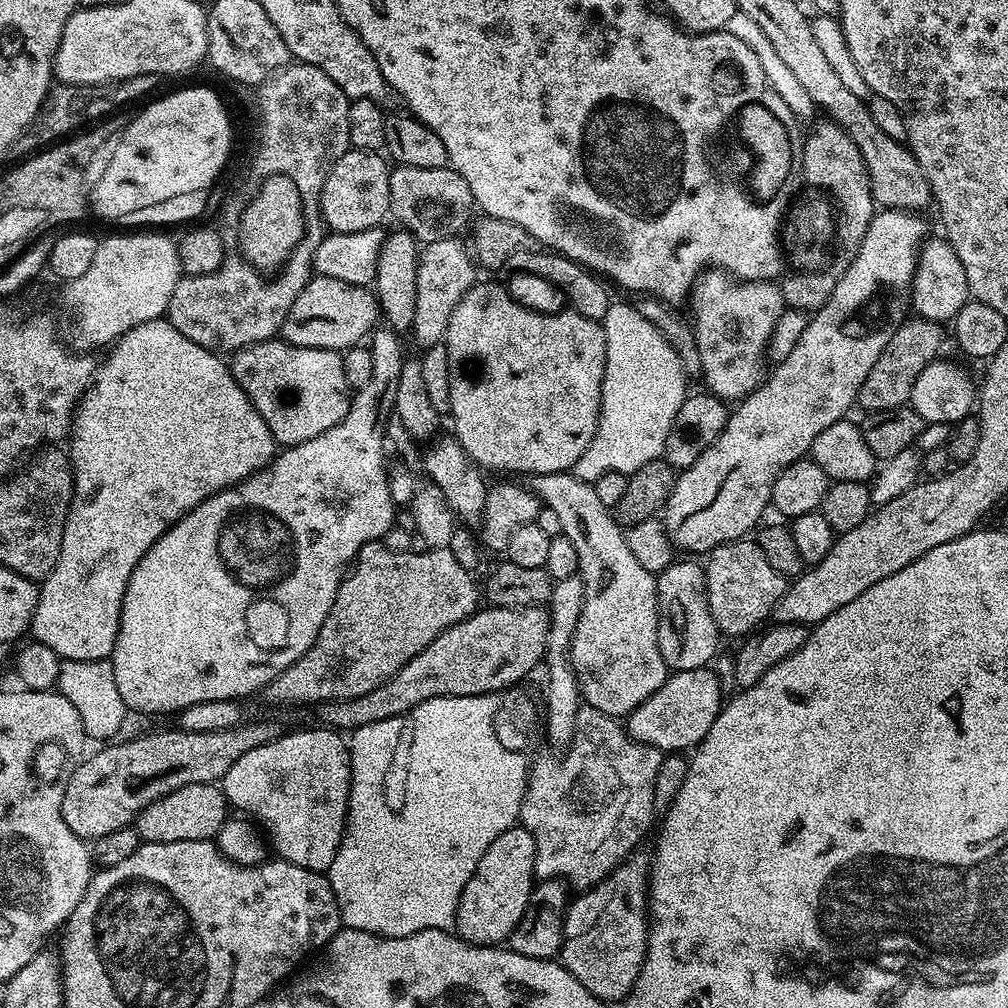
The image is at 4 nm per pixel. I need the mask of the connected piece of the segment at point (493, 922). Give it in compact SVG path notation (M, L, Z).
M488 852L478 866L474 866L474 874L470 874L470 882L466 882L462 898L458 898L454 932L470 944L503 945L532 901L534 885L538 880L535 859L500 860L498 852Z

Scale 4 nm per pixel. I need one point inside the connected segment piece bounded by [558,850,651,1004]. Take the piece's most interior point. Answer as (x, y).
(607, 959)

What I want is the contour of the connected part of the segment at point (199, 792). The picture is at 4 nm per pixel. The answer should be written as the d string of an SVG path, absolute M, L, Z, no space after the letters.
M191 784L182 786L182 790L174 790L146 806L146 810L142 810L136 817L134 827L141 841L149 844L215 841L229 816L230 805L216 784Z

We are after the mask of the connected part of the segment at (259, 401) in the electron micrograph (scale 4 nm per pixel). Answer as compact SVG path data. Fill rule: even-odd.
M279 338L242 348L230 360L232 377L242 386L254 410L262 414L262 422L270 426L270 434L280 446L310 442L310 438L318 438L330 426L344 421L350 389L343 366L341 353L294 346Z

